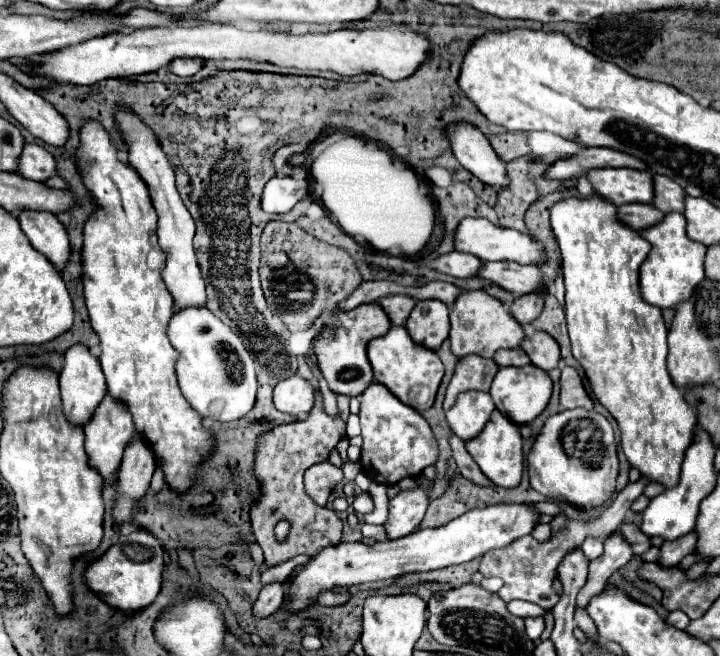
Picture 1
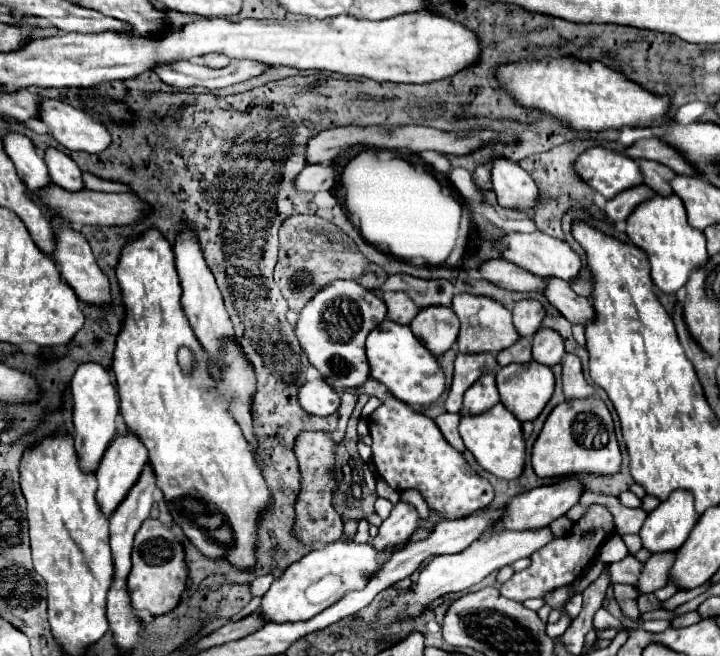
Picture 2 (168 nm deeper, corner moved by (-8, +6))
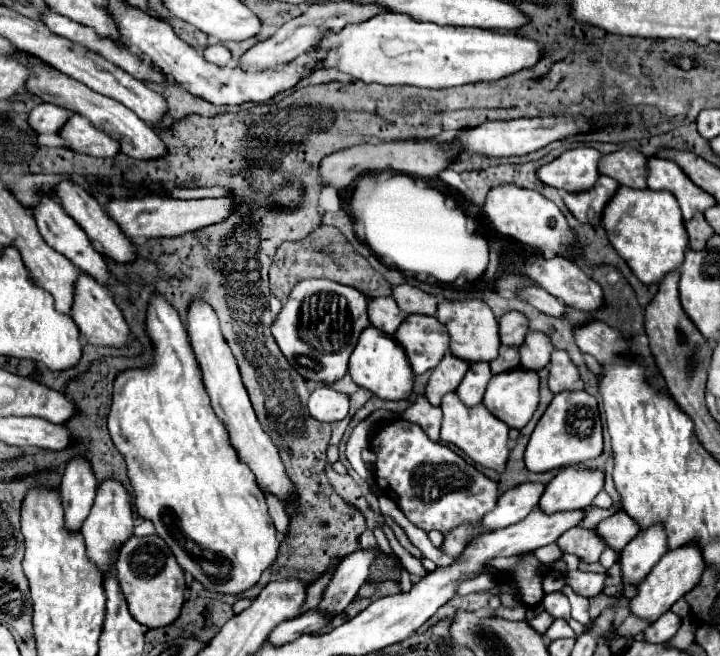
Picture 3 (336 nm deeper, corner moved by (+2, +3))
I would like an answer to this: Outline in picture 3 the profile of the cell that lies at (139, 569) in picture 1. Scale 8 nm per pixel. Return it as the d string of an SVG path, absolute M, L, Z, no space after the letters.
M146 535L146 537L128 537L126 543L120 549L118 561L116 561L116 575L122 587L122 593L128 601L128 609L136 621L140 621L144 627L164 627L170 625L186 599L186 581L184 571L178 565L174 553L158 535Z

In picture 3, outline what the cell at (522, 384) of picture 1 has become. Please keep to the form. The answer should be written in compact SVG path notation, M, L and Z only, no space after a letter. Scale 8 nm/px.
M516 367L490 379L484 393L484 405L508 427L522 429L538 407L538 389L538 373Z

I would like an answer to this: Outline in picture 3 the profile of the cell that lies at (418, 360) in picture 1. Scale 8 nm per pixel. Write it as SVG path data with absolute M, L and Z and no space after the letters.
M368 325L360 335L358 345L350 355L348 373L352 375L354 383L358 383L360 387L372 391L376 397L386 401L408 399L414 389L414 371L406 351L400 347L400 343L392 335L386 335L372 325Z

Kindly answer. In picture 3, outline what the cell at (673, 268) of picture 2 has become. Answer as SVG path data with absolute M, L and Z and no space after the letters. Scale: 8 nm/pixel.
M622 187L622 193L606 205L602 223L618 255L630 265L634 275L644 285L658 283L666 273L680 267L684 261L684 251L690 245L678 203L674 201L674 195L666 191L636 191Z

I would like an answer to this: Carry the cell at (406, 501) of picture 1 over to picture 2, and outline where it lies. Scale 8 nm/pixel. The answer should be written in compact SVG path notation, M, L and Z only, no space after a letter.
M398 502L392 508L392 514L382 522L378 536L372 538L372 546L376 546L376 550L384 550L384 546L396 546L396 542L406 542L414 534L418 522L420 518L416 508L406 502Z

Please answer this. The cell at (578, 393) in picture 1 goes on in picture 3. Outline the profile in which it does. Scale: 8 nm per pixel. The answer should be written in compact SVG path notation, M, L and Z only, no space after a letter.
M554 351L550 359L550 377L548 385L552 393L562 393L562 391L582 391L584 383L578 375L576 365L570 361L566 351Z

